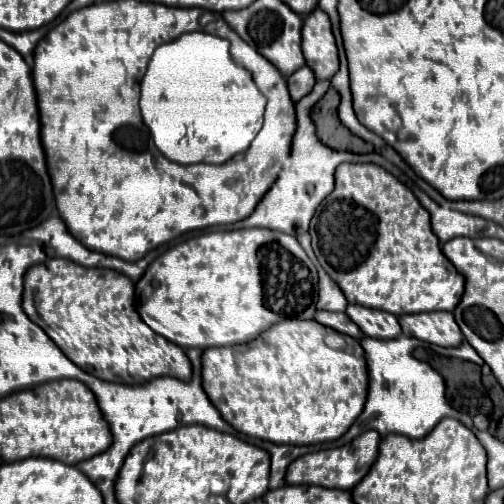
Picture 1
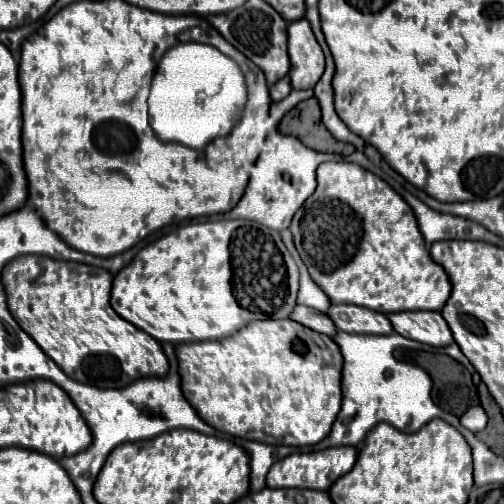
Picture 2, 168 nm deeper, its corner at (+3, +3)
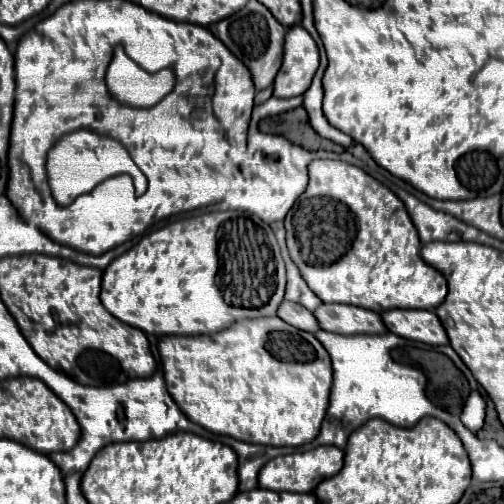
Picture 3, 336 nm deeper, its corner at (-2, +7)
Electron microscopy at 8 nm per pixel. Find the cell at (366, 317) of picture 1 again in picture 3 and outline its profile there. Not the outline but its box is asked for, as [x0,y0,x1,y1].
[314,303,386,335]

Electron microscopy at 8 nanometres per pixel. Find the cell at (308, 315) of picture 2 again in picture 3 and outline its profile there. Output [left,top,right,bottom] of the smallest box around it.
[278,301,320,333]

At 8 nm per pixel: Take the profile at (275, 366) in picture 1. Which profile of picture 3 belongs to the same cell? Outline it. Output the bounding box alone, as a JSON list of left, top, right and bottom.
[158,317,332,447]

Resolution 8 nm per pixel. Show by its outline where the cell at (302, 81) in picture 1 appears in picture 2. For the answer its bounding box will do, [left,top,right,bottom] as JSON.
[269,77,291,101]

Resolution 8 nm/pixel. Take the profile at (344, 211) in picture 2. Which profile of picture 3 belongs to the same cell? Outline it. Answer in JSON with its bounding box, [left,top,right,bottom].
[286,159,448,313]

